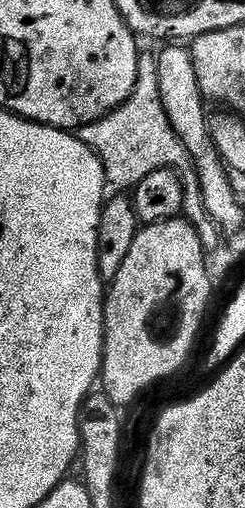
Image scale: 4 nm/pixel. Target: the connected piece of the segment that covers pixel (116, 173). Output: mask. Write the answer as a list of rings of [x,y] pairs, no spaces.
[[[143,51],[138,54],[136,85],[128,101],[99,122],[81,127],[77,136],[100,158],[104,169],[105,199],[113,199],[115,196],[130,192],[152,172],[175,170],[182,175],[184,185],[184,218],[199,233],[200,243],[203,244],[206,252],[213,253],[220,243],[222,245],[222,232],[215,226],[206,211],[206,206],[202,203],[201,183],[192,169],[192,159],[186,147],[171,129],[170,119],[163,109],[159,94],[158,65],[154,52]]]

